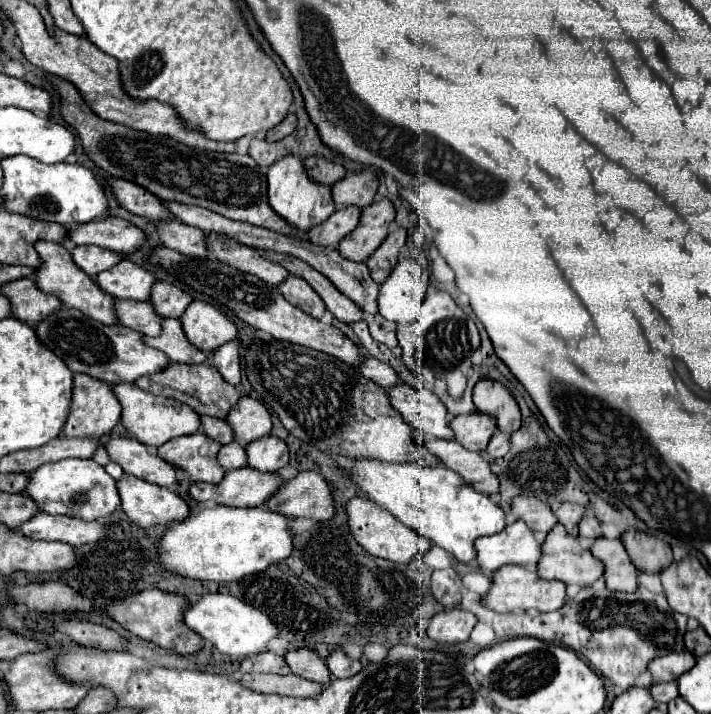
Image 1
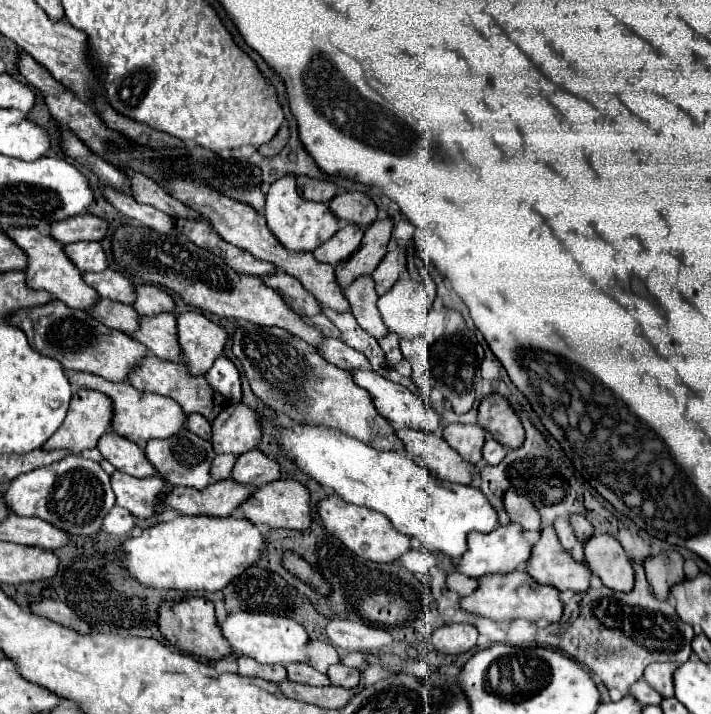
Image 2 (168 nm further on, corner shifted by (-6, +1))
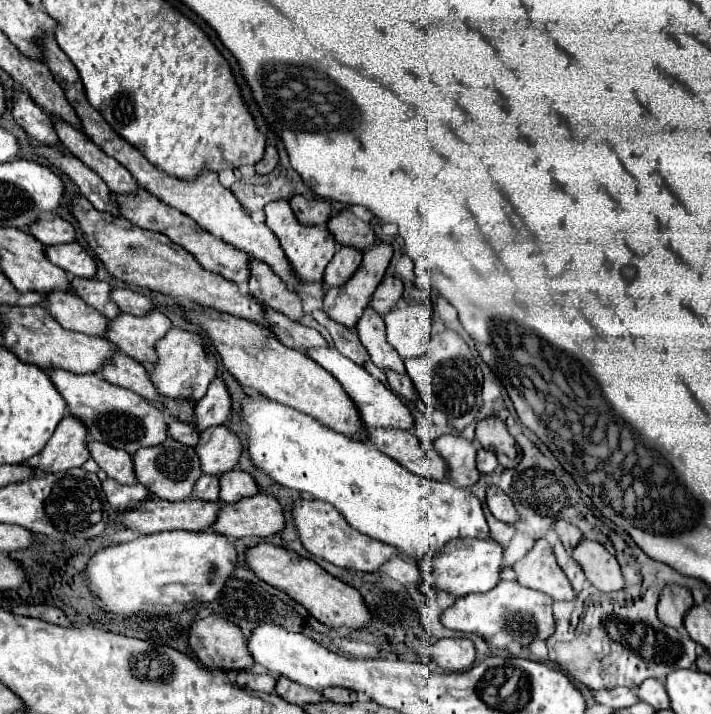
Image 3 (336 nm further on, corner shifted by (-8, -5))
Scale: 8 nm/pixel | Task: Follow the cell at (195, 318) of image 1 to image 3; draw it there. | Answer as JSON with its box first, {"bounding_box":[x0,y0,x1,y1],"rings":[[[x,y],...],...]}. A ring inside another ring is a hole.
{"bounding_box":[148,330,216,402],"rings":[[[168,330],[166,336],[156,342],[156,364],[148,370],[154,388],[166,398],[174,400],[192,400],[198,402],[204,398],[210,382],[216,378],[216,358],[206,352],[206,344],[196,332]]]}

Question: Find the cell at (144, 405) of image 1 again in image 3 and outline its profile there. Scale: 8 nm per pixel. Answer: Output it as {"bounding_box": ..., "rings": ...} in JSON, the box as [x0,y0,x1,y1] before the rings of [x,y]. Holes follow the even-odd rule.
{"bounding_box":[48,368,166,454],"rings":[[[62,368],[48,372],[52,384],[62,394],[62,398],[68,404],[68,410],[74,418],[80,418],[80,422],[86,426],[88,434],[96,442],[104,442],[112,448],[126,450],[128,454],[134,454],[136,448],[144,446],[156,446],[166,440],[166,422],[164,414],[158,412],[154,406],[150,406],[142,396],[108,384],[104,378],[96,374],[72,374],[64,372]]]}

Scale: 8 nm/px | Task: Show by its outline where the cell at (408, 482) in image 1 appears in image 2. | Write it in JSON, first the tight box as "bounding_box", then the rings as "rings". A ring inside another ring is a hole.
{"bounding_box":[280,426,498,558],"rings":[[[324,426],[280,428],[284,452],[316,482],[336,492],[342,500],[384,514],[398,532],[418,538],[450,558],[462,558],[470,532],[490,532],[498,526],[498,514],[488,498],[474,486],[442,482],[412,458],[400,452],[380,452],[338,430]]]}

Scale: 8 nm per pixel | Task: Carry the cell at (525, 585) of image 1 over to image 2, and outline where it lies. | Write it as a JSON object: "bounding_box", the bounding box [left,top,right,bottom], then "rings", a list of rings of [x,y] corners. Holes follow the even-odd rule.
{"bounding_box":[462,570,564,622],"rings":[[[512,570],[506,574],[490,574],[480,578],[480,586],[474,594],[462,598],[462,608],[480,616],[486,616],[490,620],[540,620],[546,618],[548,622],[558,622],[564,610],[564,604],[560,602],[560,592],[554,586],[542,586],[538,584],[528,572],[524,570]]]}

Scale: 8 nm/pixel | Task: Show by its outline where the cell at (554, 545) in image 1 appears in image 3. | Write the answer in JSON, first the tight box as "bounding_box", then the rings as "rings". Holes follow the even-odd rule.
{"bounding_box":[514,538,576,600],"rings":[[[544,538],[536,540],[532,550],[514,564],[514,572],[516,572],[516,582],[520,582],[526,588],[540,590],[552,596],[552,600],[576,598],[568,578],[556,564],[556,558],[548,540]]]}

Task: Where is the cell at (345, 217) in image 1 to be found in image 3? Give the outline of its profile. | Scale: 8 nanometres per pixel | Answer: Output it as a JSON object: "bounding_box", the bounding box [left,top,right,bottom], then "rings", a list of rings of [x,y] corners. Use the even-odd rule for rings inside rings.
{"bounding_box":[324,248,362,288],"rings":[[[340,248],[324,272],[324,284],[328,288],[344,286],[354,276],[360,262],[362,262],[362,252],[358,252],[356,248]]]}

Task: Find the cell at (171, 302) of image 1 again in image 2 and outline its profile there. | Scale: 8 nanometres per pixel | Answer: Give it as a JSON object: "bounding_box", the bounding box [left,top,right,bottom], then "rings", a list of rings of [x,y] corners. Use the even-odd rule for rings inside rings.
{"bounding_box":[134,284,176,316],"rings":[[[142,284],[142,286],[136,286],[136,292],[138,292],[138,298],[134,302],[134,308],[142,316],[158,316],[162,312],[174,312],[176,308],[174,298],[160,286]]]}

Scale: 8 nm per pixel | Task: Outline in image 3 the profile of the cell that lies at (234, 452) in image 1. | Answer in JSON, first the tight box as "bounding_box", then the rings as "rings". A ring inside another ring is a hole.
{"bounding_box":[192,476,218,502],"rings":[[[200,476],[196,482],[196,488],[192,492],[192,498],[204,500],[204,502],[216,502],[218,500],[218,478],[216,476]]]}

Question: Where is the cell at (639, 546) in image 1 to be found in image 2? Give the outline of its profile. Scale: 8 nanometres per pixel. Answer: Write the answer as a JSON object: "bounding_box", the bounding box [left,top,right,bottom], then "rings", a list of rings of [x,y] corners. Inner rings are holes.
{"bounding_box":[644,550,684,598],"rings":[[[676,550],[648,556],[644,560],[644,568],[646,568],[648,582],[658,598],[668,598],[670,588],[684,580],[682,556]]]}

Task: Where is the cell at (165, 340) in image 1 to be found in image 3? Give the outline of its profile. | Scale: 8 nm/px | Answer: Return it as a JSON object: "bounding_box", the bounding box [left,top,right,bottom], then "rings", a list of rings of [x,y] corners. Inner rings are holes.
{"bounding_box":[104,310,170,368],"rings":[[[150,310],[146,316],[120,314],[110,320],[104,338],[112,342],[120,352],[140,362],[144,368],[156,362],[154,344],[170,330],[170,320],[158,312]]]}

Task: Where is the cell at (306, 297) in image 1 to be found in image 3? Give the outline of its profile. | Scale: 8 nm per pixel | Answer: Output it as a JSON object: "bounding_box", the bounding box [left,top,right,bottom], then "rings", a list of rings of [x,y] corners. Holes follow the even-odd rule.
{"bounding_box":[250,258,304,320],"rings":[[[250,258],[250,296],[292,320],[304,316],[300,296],[288,290],[286,284],[272,272],[272,268],[256,258]]]}

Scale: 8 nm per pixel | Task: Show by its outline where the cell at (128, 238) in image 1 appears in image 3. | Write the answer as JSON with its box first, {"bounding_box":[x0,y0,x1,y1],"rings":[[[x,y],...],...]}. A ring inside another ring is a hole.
{"bounding_box":[28,218,76,244],"rings":[[[50,218],[50,220],[36,220],[36,224],[28,226],[28,234],[38,238],[42,244],[68,244],[76,240],[72,224],[68,224],[62,218]]]}

